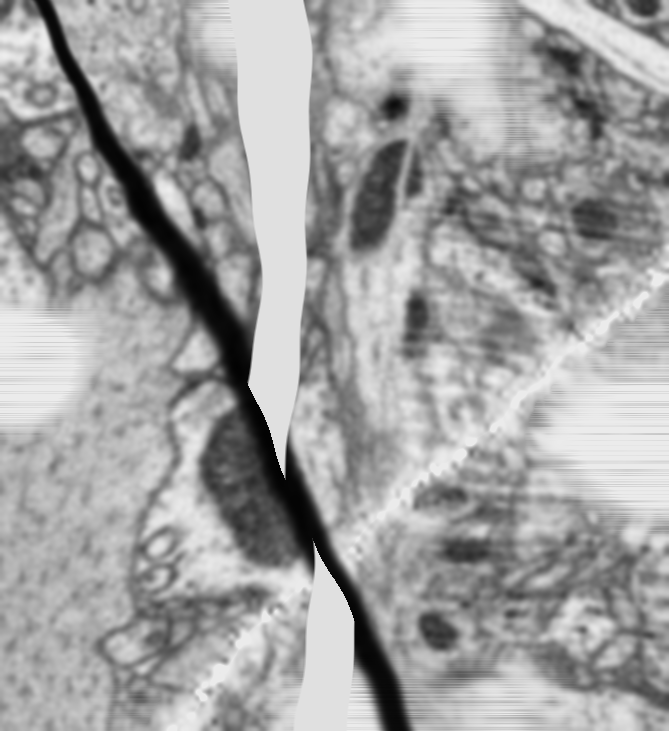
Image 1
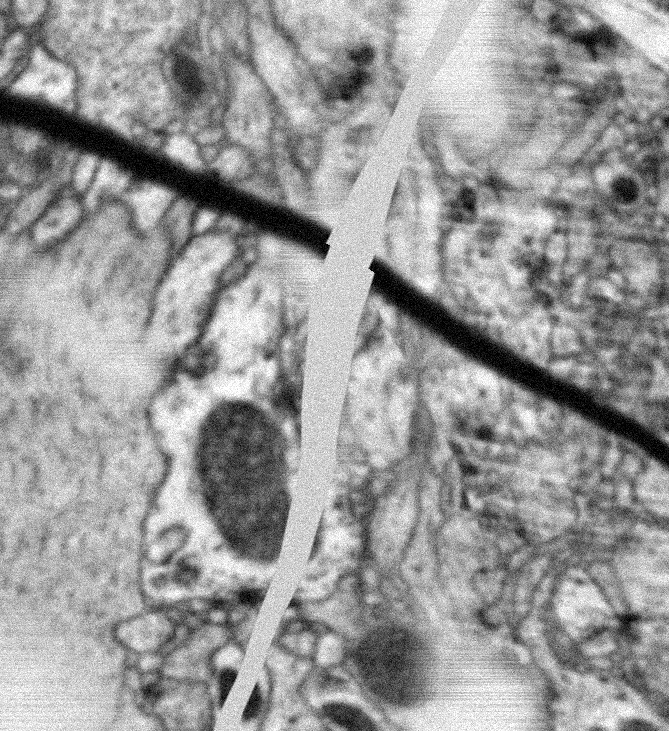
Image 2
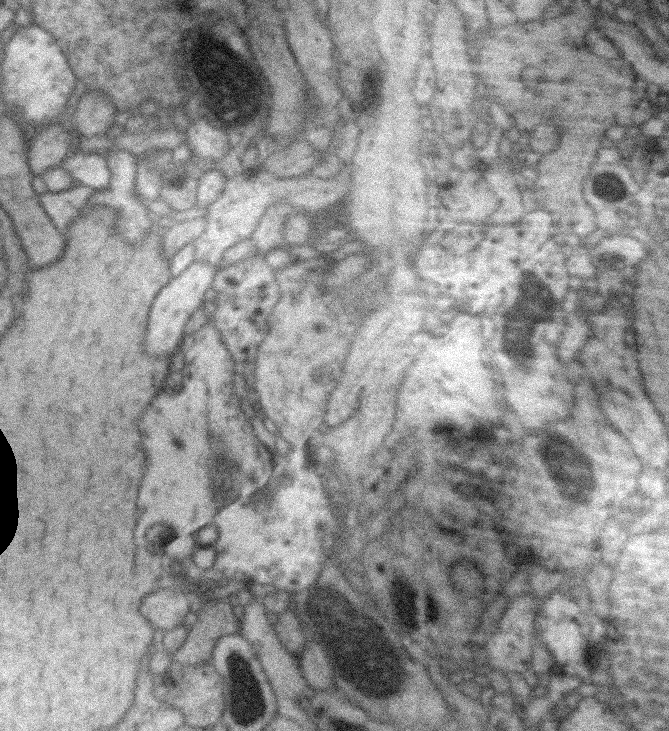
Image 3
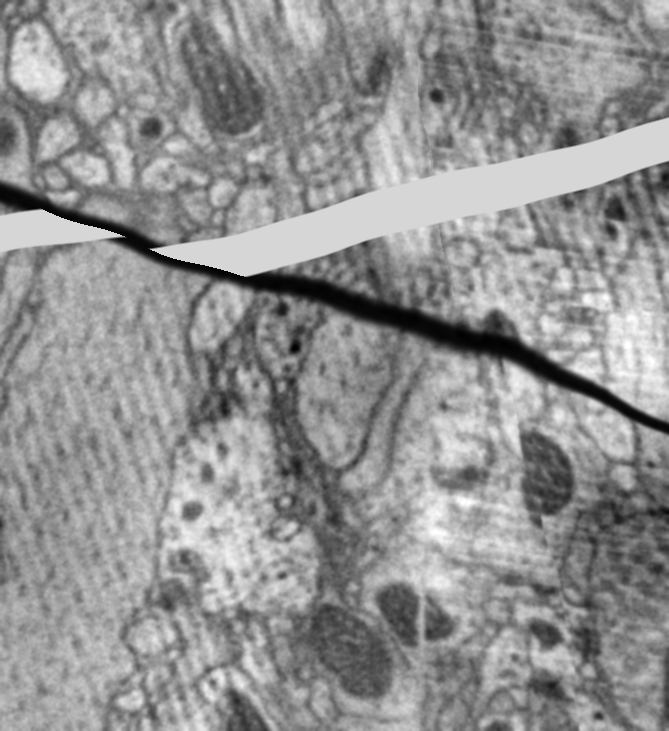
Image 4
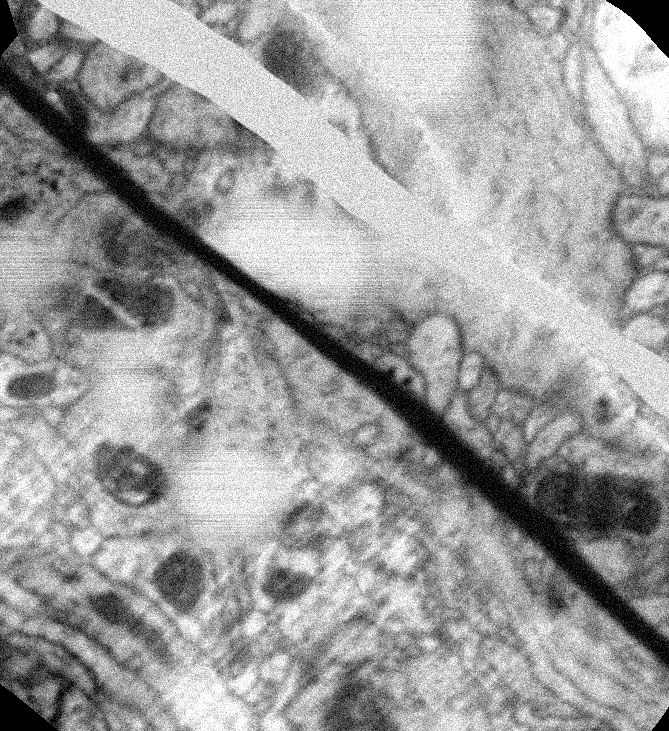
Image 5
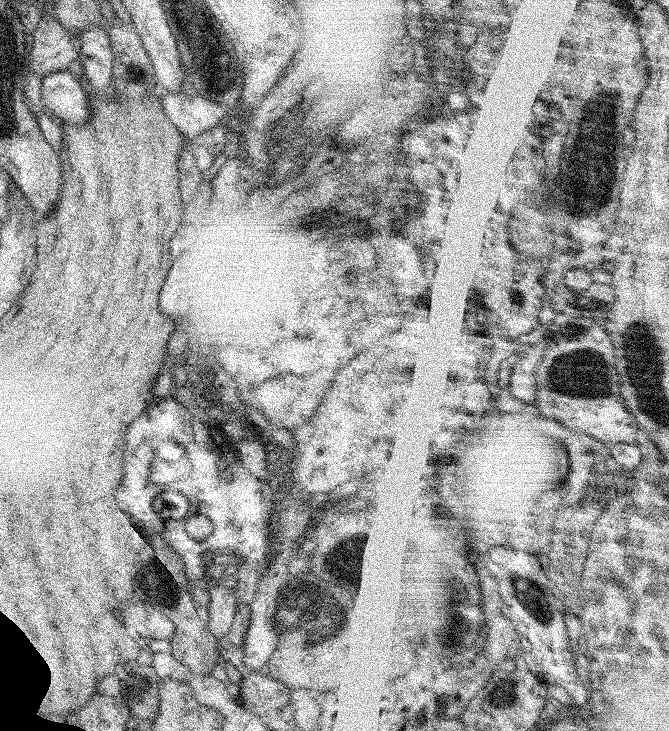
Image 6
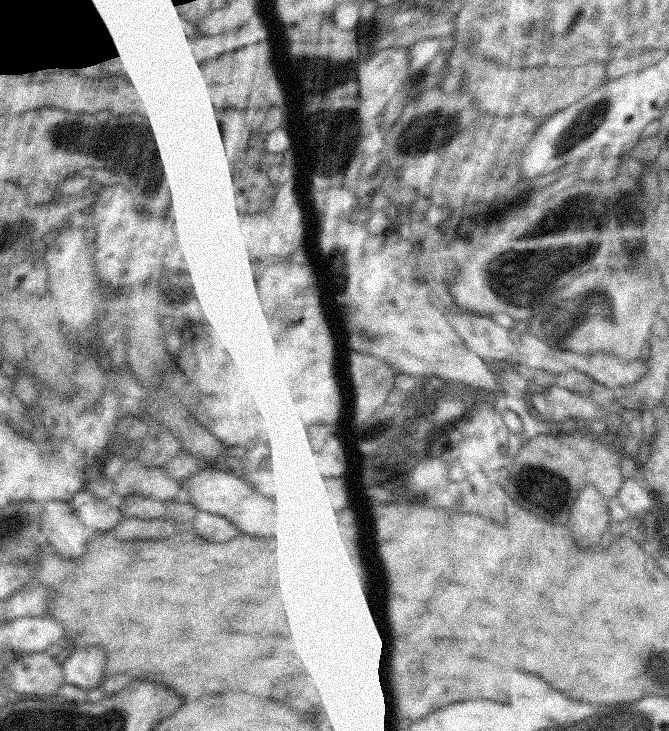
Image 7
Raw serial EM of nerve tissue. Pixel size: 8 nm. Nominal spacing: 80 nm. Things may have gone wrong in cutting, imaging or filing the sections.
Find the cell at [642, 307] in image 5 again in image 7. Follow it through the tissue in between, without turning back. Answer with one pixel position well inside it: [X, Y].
[84, 668]

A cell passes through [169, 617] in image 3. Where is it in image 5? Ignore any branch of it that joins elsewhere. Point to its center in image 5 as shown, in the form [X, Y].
[264, 11]

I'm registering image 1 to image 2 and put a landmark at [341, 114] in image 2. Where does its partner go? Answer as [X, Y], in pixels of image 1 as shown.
[380, 133]

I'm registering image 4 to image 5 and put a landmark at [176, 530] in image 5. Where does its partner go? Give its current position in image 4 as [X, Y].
[552, 400]

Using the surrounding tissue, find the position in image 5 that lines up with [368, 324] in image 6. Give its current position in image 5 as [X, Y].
[313, 421]

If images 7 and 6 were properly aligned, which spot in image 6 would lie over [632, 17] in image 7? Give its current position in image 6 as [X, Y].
[619, 650]

